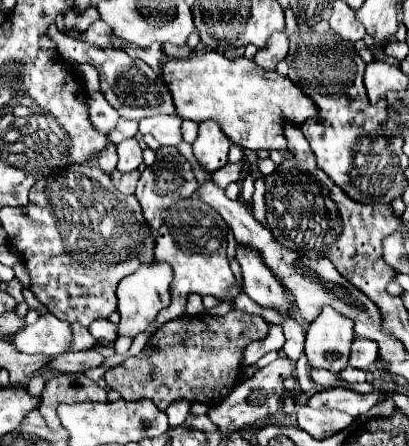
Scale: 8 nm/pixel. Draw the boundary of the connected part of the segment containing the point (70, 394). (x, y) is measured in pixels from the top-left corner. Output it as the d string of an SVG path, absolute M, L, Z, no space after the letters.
M59 374L47 382L41 394L39 412L51 430L59 430L57 412L55 412L57 406L61 402L79 402L79 400L105 402L107 392L105 388L97 386L97 382L89 380L85 374Z

